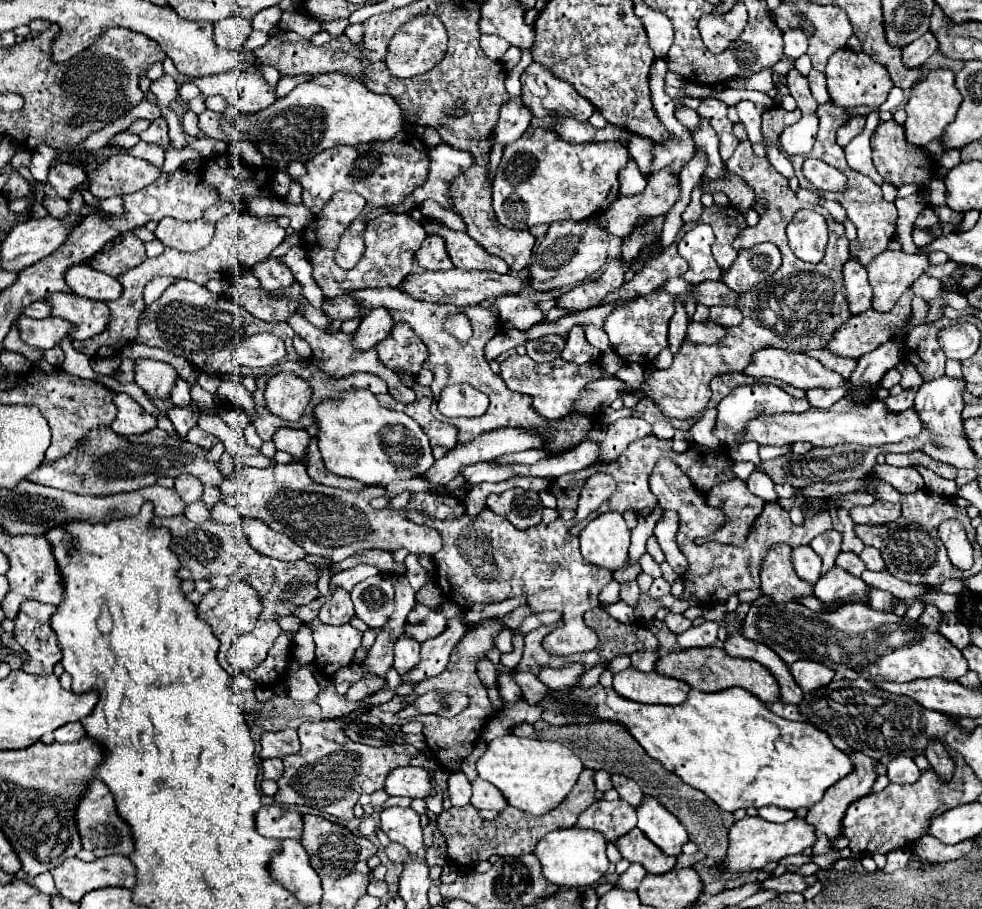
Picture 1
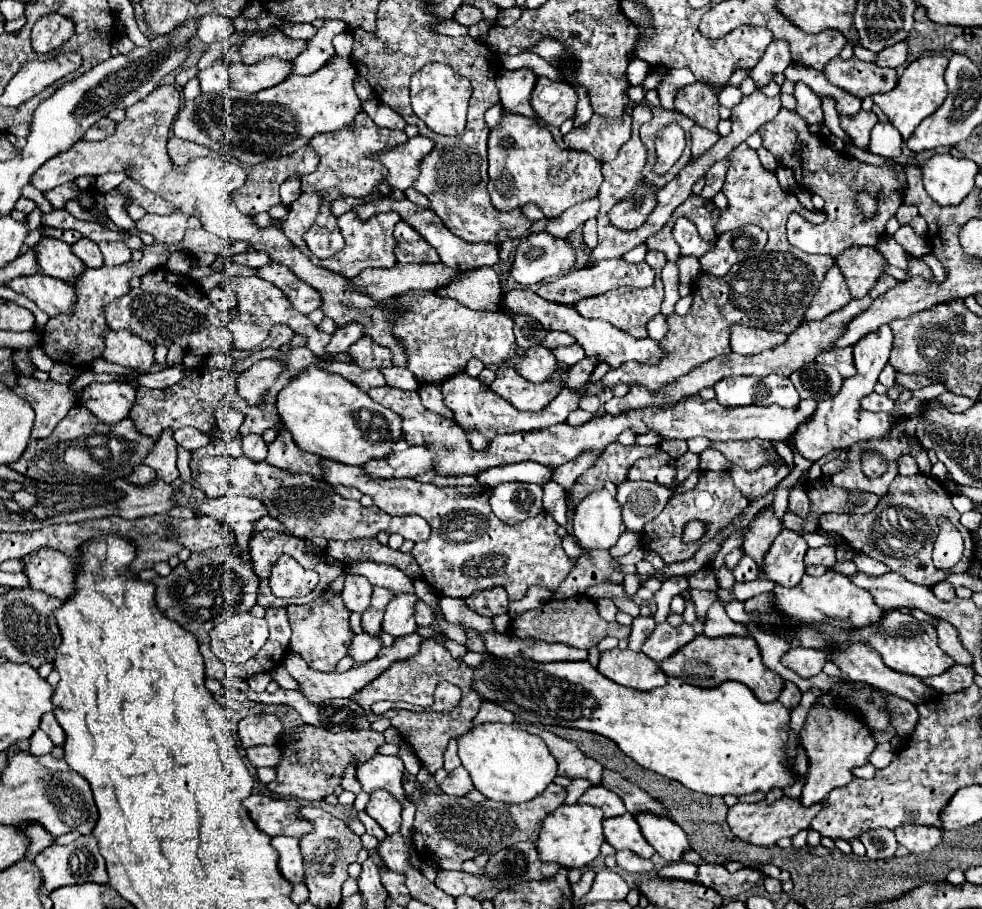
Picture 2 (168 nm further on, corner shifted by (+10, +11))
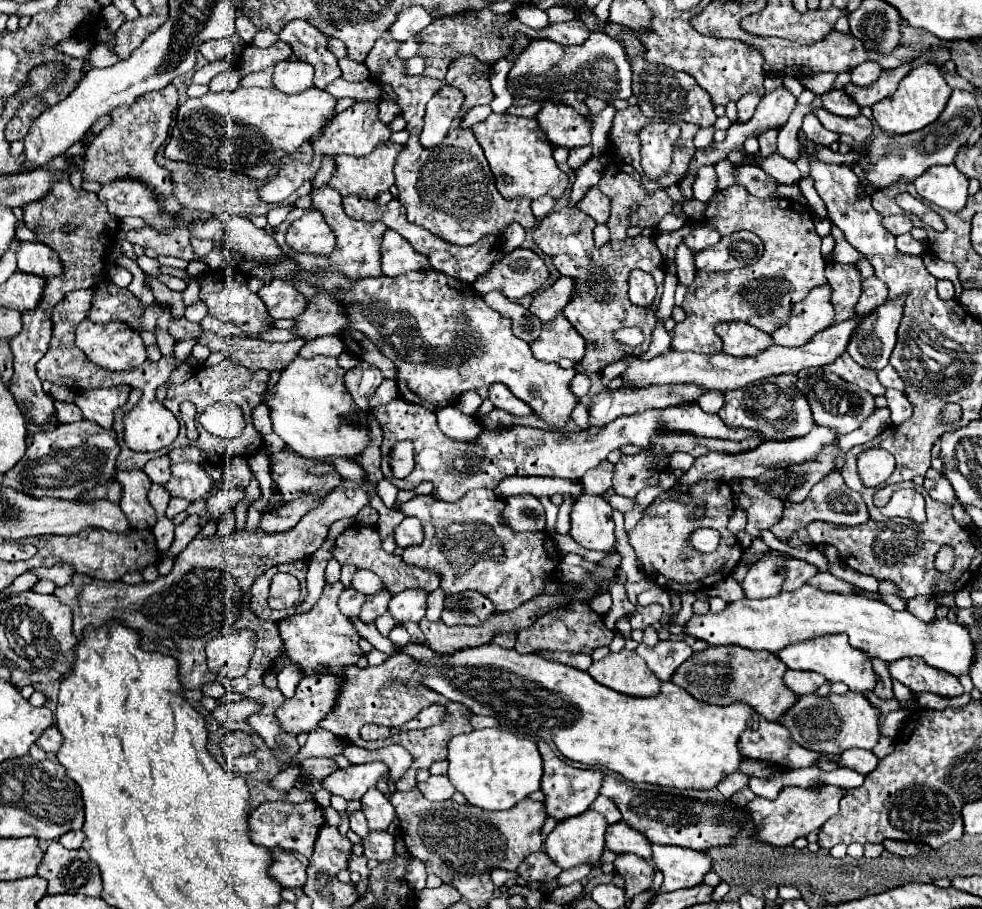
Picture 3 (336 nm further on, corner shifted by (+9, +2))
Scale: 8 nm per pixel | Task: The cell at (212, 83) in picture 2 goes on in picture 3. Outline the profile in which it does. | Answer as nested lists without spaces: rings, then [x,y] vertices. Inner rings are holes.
[[[230,69],[230,71],[224,71],[220,75],[216,75],[208,87],[210,91],[232,91],[232,89],[238,89],[240,87],[240,79],[244,75],[238,71],[238,69]]]

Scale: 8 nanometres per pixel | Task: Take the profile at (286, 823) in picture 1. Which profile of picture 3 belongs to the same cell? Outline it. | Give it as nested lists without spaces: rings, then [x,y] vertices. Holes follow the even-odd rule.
[[[276,801],[276,803],[262,803],[260,807],[256,807],[250,813],[248,833],[250,833],[250,839],[256,845],[262,845],[262,847],[268,847],[268,849],[274,849],[274,847],[290,849],[290,851],[300,853],[300,855],[310,859],[316,835],[318,835],[320,827],[324,823],[326,823],[324,809],[314,801],[306,801],[306,803],[300,803],[300,805]]]

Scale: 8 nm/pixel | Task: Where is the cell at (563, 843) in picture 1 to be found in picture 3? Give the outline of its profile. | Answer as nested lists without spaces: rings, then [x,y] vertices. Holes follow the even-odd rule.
[[[586,811],[582,815],[564,819],[564,821],[560,821],[556,825],[556,829],[544,841],[544,851],[562,869],[570,869],[570,867],[576,867],[580,863],[594,865],[594,863],[600,861],[600,855],[604,851],[604,833],[606,833],[606,827],[608,827],[606,817],[596,813],[596,811]]]

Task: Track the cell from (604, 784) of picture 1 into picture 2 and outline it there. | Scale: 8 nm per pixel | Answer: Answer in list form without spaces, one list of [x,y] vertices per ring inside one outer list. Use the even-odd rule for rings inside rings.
[[[541,728],[537,734],[545,740],[545,744],[551,748],[551,754],[559,760],[559,776],[569,776],[569,778],[587,778],[593,784],[601,782],[603,766],[591,758],[587,758],[573,742],[563,740],[555,736],[553,732]]]

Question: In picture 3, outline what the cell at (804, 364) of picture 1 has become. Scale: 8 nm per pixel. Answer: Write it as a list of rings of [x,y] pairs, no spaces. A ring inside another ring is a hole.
[[[726,321],[716,325],[716,335],[722,339],[722,351],[734,357],[756,355],[772,345],[766,333],[740,321]]]

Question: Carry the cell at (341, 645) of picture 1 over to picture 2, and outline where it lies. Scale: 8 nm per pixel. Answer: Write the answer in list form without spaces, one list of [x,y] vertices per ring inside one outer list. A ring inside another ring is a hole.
[[[333,598],[331,602],[313,602],[305,606],[287,606],[289,622],[291,622],[291,650],[303,656],[303,660],[319,672],[333,672],[337,662],[347,654],[347,646],[351,642],[351,628],[349,628],[349,614],[341,598]]]

